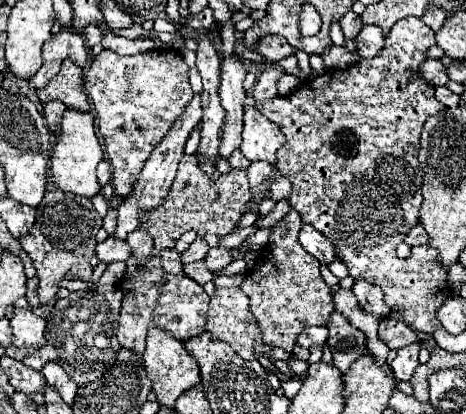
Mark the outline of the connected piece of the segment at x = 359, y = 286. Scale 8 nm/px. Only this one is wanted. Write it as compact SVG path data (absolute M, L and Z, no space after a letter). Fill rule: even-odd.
M355 281L353 293L359 299L359 307L363 313L373 313L379 317L387 317L391 309L383 303L383 291L377 285L365 283L365 281Z

